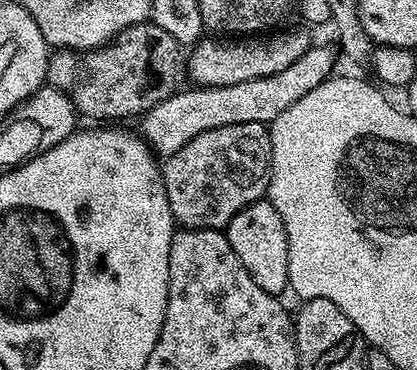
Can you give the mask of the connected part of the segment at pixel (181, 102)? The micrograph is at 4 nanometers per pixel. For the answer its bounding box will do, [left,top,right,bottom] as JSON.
[140,43,334,158]

